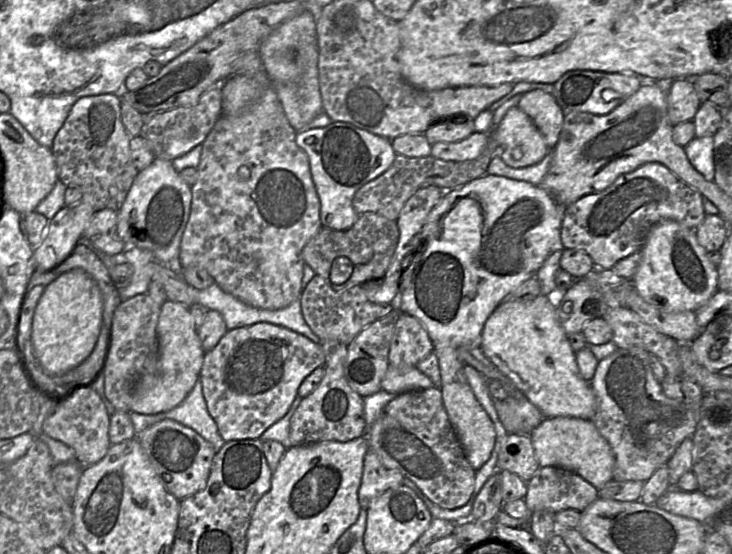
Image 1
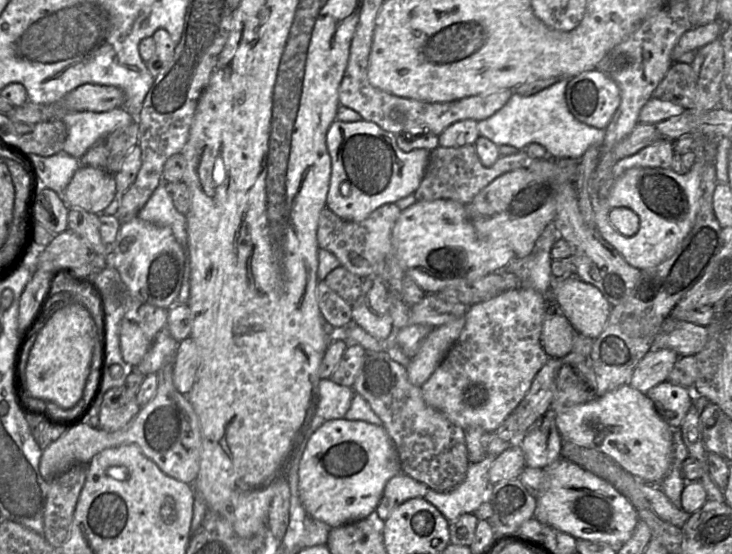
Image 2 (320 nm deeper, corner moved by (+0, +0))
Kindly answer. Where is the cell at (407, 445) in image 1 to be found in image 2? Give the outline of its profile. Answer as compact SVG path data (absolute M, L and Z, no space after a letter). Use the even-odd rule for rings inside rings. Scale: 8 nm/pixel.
M365 350L362 366L352 388L355 393L367 401L373 412L382 421L382 426L397 451L401 473L440 493L449 492L463 482L470 466L464 430L452 423L441 412L426 404L420 387L409 381L406 367L395 362L385 350Z

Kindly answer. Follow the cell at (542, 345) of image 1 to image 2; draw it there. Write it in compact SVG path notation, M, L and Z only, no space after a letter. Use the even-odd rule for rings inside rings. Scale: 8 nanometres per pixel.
M629 384L556 413L555 422L561 438L605 454L646 483L659 485L671 466L672 428L659 415L652 400Z

